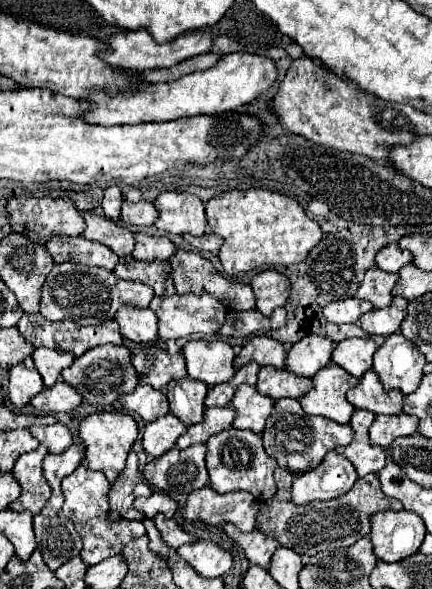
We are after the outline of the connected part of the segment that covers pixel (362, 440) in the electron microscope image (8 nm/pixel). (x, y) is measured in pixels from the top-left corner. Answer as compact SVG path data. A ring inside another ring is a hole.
M355 409L349 423L353 427L353 441L345 447L335 449L339 455L345 455L353 463L359 477L365 477L367 473L379 473L387 461L385 449L369 443L369 427L373 419L375 413L365 409Z

